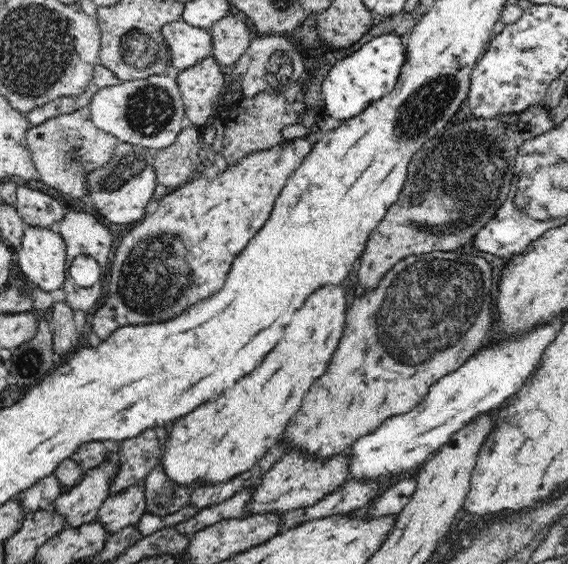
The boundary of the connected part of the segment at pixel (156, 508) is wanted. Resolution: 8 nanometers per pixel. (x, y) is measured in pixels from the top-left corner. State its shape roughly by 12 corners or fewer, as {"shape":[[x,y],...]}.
{"shape":[[159,465],[142,483],[146,511],[157,516],[189,504],[197,483],[182,487]]}

